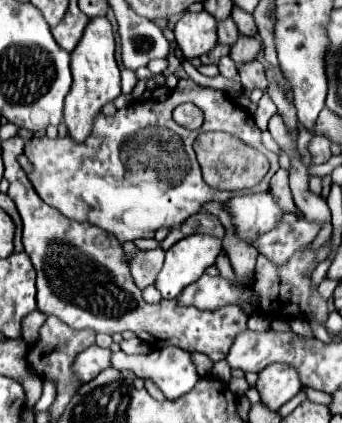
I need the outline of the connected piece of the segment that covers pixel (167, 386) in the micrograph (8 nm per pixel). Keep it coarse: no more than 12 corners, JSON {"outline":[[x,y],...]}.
{"outline":[[171,345],[149,355],[111,355],[115,369],[155,381],[167,399],[199,381],[191,353]]}

